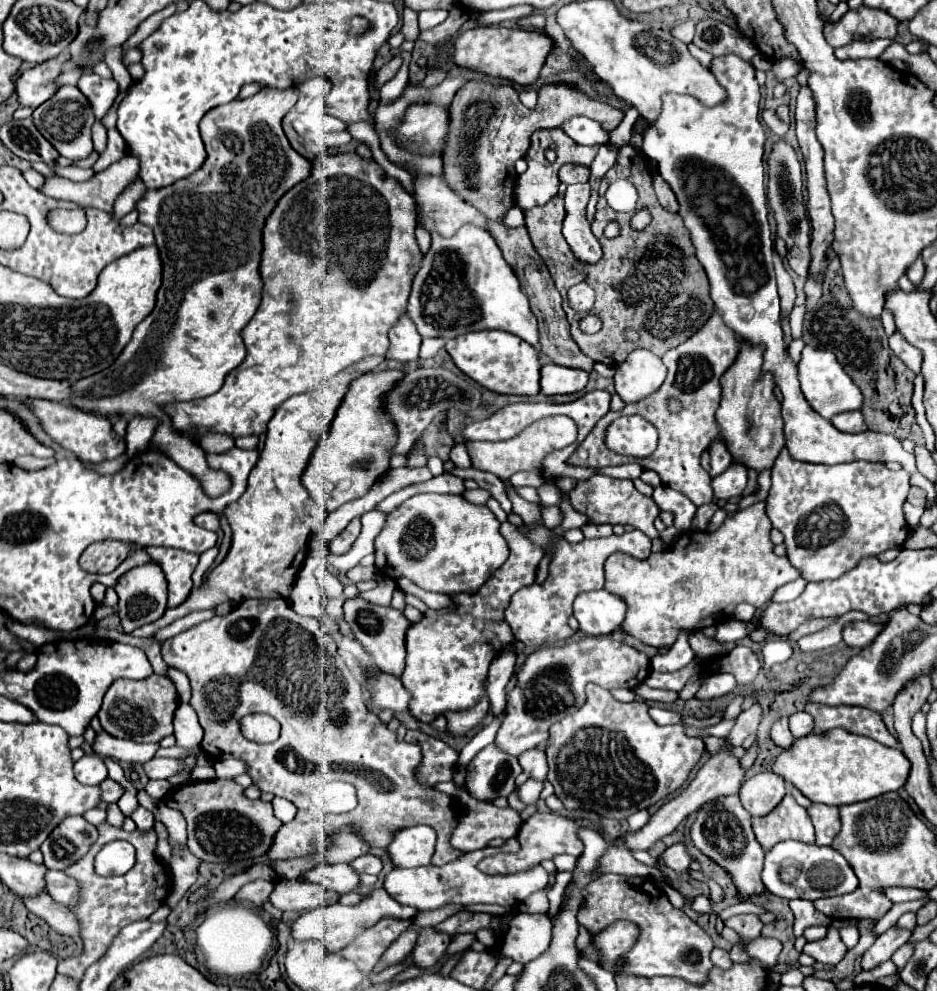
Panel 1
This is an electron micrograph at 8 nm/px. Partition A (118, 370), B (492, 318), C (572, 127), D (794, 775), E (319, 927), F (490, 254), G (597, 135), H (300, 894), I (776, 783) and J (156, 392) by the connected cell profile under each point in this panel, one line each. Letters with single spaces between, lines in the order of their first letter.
A J
B F
C G
D
E
H
I

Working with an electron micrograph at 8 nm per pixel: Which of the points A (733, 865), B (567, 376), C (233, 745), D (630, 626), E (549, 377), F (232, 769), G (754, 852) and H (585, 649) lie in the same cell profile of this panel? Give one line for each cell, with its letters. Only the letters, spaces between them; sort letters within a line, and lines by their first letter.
A G
B E
C
D
F
H

